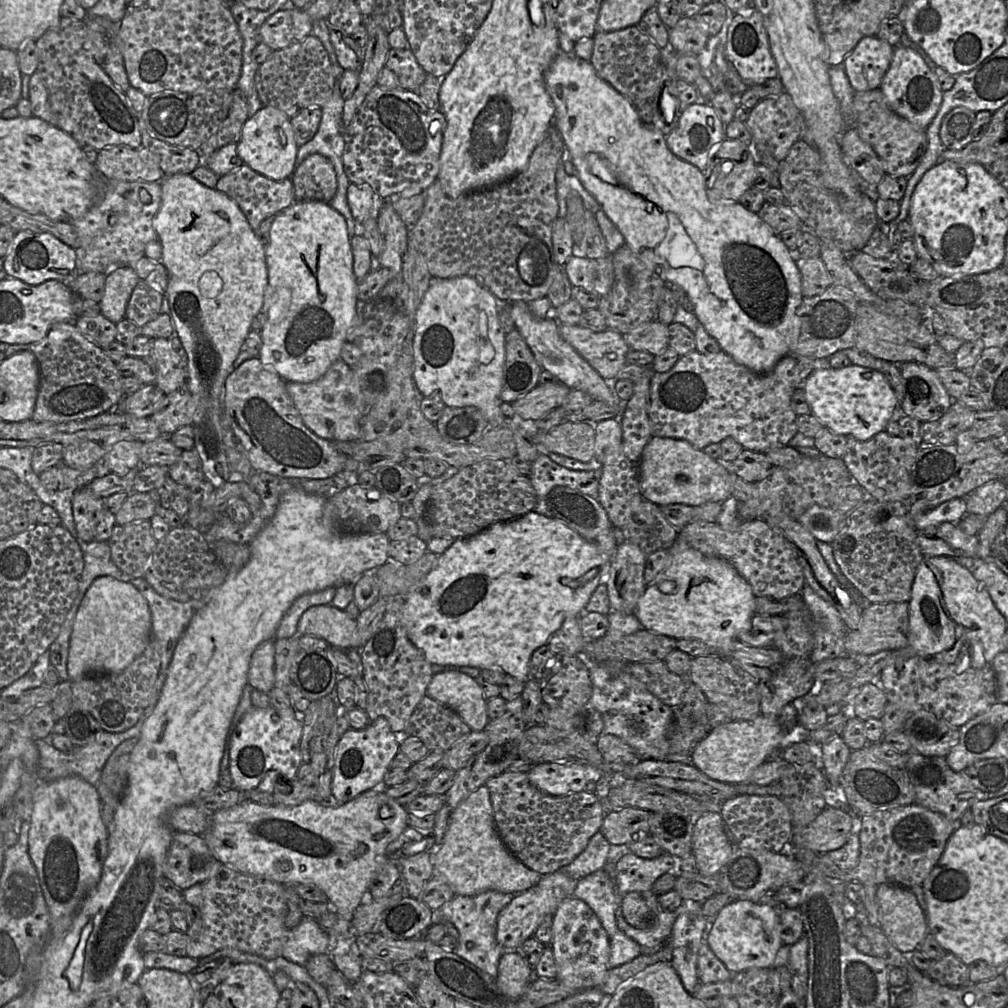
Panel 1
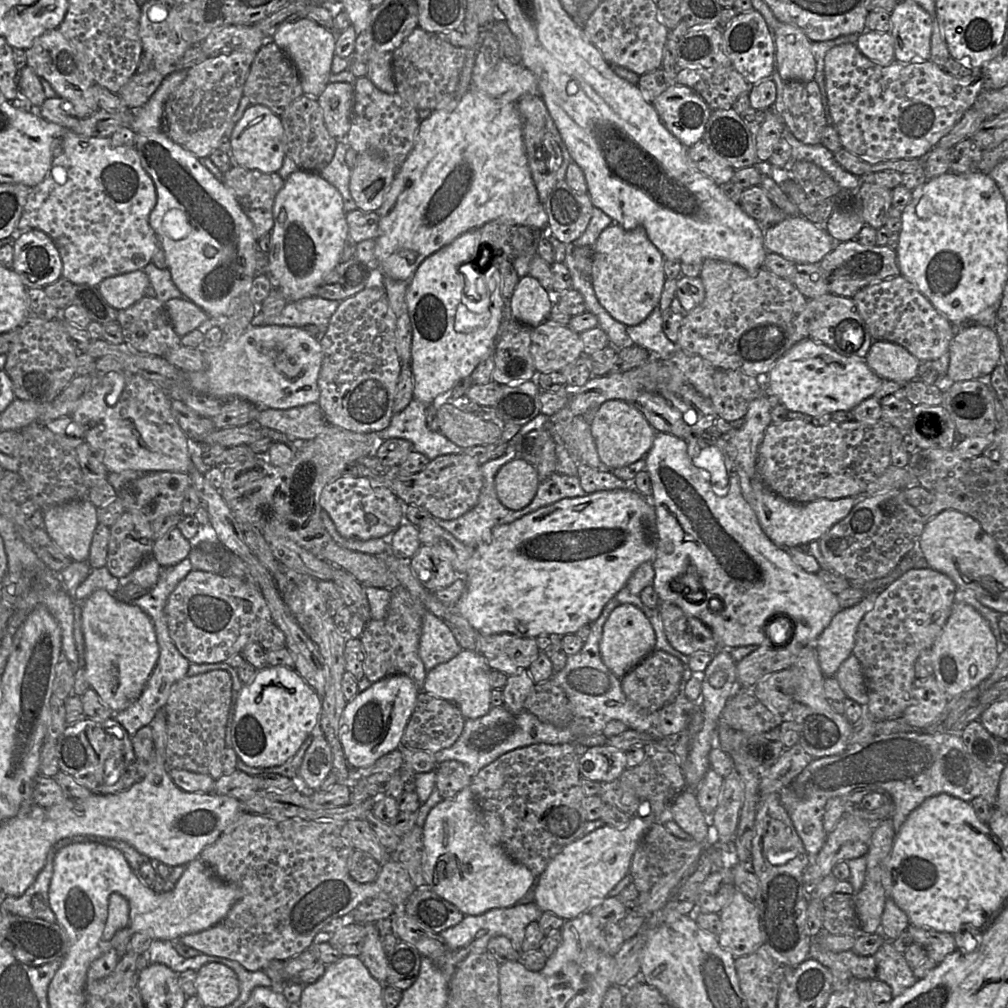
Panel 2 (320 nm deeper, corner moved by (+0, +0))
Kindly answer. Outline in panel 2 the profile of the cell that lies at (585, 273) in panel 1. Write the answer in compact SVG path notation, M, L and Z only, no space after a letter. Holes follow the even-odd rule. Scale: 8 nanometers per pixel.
M619 224L608 226L593 246L591 282L605 310L625 326L643 322L659 304L666 277L664 256L641 226L627 231Z

